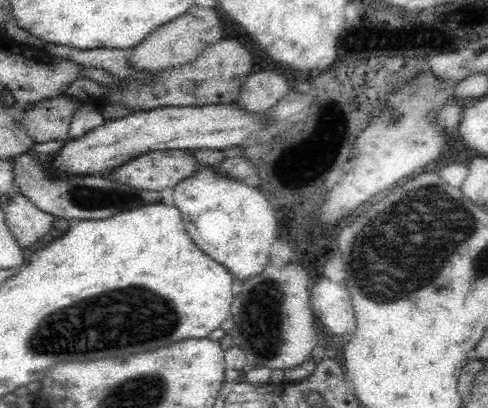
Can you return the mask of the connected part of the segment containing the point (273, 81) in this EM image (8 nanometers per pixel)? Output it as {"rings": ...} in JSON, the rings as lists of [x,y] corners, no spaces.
{"rings":[[[263,70],[244,79],[235,102],[255,114],[264,114],[290,92],[288,79],[273,70]]]}

